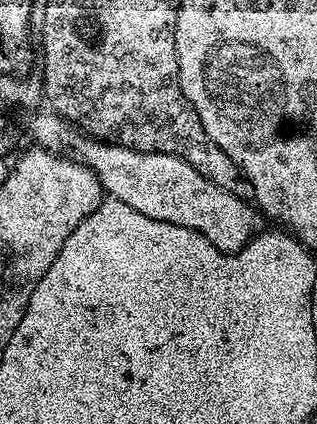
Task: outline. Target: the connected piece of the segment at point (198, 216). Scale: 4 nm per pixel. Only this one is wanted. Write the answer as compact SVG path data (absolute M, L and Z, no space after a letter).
M43 110L28 123L28 131L33 139L31 142L43 147L45 151L71 157L83 167L91 169L98 177L105 196L126 201L130 209L138 209L138 213L154 221L166 221L194 229L199 235L206 237L206 241L210 241L214 249L225 253L241 251L253 235L257 234L257 212L245 200L226 193L218 185L202 177L202 173L198 173L186 161L173 155L135 151L113 143L104 143L73 127L55 111Z

